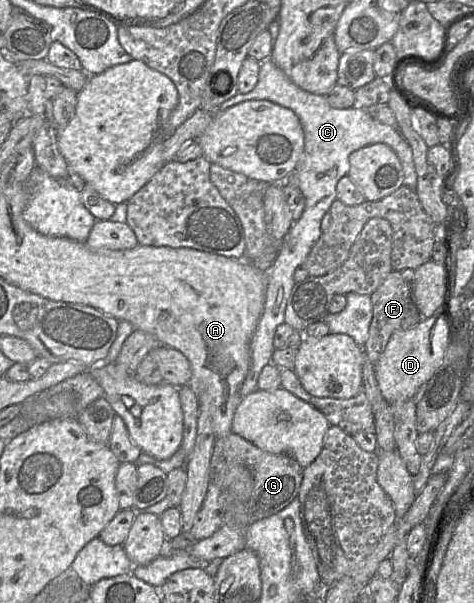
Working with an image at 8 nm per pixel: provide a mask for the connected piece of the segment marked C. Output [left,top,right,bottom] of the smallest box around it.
[218,58,417,396]

